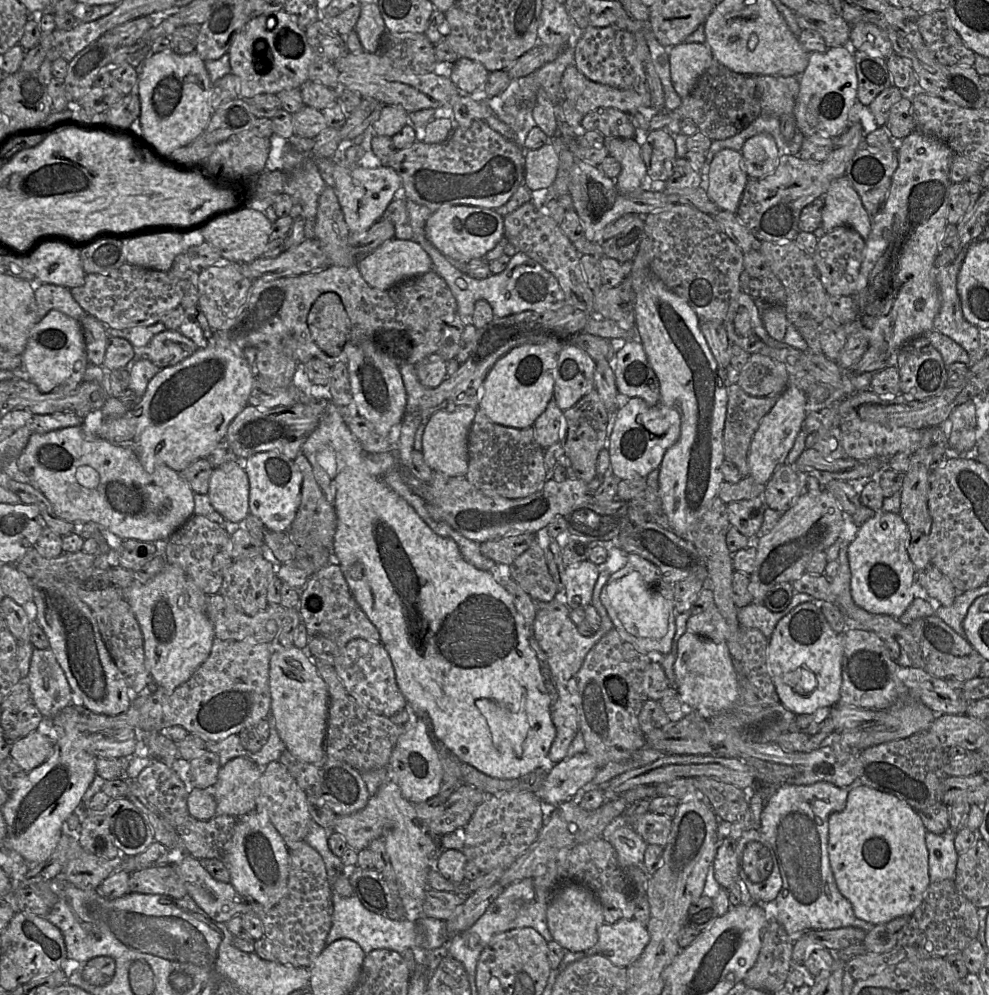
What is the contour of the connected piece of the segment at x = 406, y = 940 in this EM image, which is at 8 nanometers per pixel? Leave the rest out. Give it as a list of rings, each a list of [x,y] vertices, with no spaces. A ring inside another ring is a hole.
[[[332,892],[333,916],[332,926],[326,938],[326,945],[337,939],[351,939],[358,943],[365,954],[376,949],[389,949],[403,954],[407,950],[420,950],[424,953],[424,965],[428,979],[433,975],[442,959],[448,954],[447,942],[450,936],[446,931],[446,922],[432,917],[420,917],[415,921],[390,918],[366,909],[358,897],[342,897]]]

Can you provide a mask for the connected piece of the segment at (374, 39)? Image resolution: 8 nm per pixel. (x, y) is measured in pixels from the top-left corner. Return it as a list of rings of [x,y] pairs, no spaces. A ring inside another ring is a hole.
[[[361,3],[360,16],[354,31],[358,34],[364,51],[371,54],[378,52],[386,27],[377,4]]]

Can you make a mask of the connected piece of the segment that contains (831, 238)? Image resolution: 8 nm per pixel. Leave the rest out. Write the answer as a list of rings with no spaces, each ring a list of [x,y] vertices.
[[[838,226],[818,239],[812,257],[819,279],[828,296],[852,296],[857,288],[865,240],[854,229]]]

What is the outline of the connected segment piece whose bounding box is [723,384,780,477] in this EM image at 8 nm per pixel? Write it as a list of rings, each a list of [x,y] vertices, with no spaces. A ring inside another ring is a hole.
[[[738,384],[727,388],[727,407],[723,430],[723,448],[725,459],[736,465],[742,477],[750,475],[748,453],[750,444],[761,419],[771,410],[780,394],[754,397],[745,393]]]

